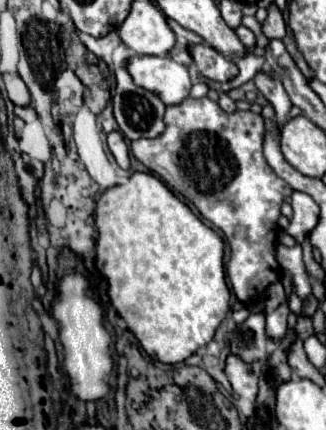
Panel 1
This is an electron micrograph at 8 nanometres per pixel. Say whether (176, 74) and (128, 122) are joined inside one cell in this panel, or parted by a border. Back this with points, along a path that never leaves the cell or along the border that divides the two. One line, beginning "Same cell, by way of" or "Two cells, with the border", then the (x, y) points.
Two cells, with the border (129, 60), (128, 70), (135, 85), (157, 94), (157, 97), (166, 106)

